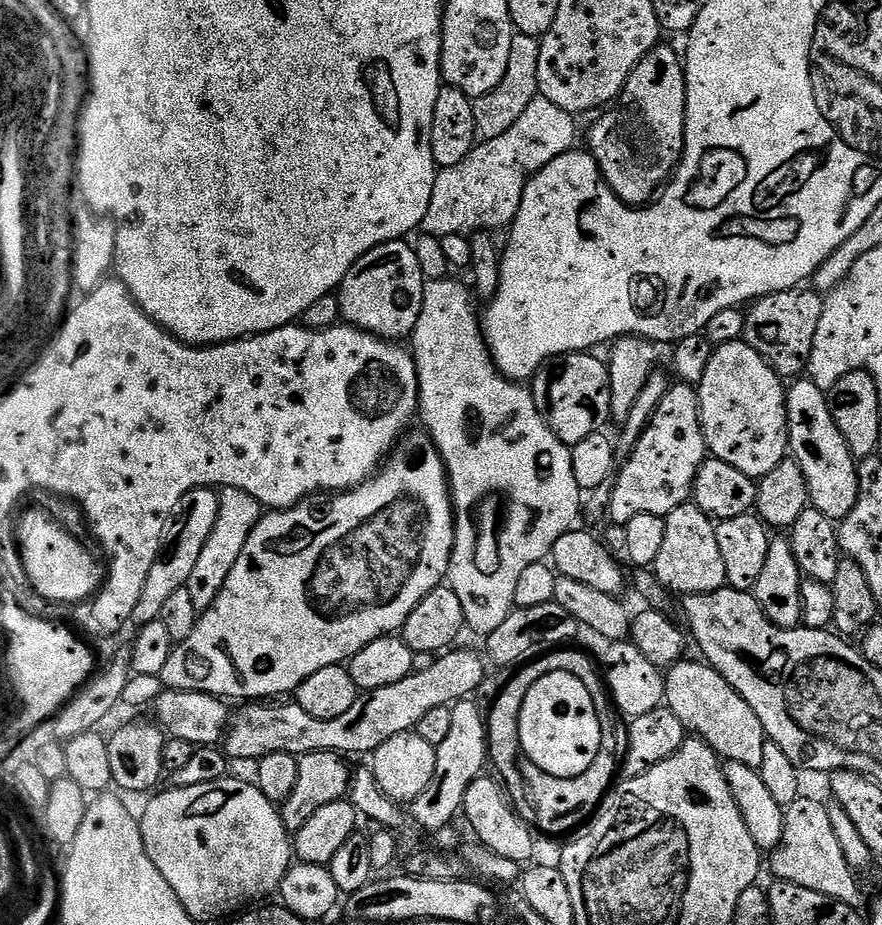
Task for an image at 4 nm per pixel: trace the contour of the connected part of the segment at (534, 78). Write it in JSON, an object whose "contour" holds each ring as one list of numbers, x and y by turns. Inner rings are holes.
{"contour":[[516,32,510,42,510,63,506,66,506,74,502,74,502,82,494,86,486,94,475,97,472,101,474,106,474,130,477,141,499,138,506,134,518,118,522,118,522,113,530,102,538,95,538,54,540,53,540,42,535,36,527,36,521,32]]}

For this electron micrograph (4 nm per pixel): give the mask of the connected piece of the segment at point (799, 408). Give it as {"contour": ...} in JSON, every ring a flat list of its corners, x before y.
{"contour":[[800,378,787,389,788,405,788,446,805,476,811,507,817,508,826,518,842,521,854,502,858,502,857,459,846,446,842,430,832,417,825,389,819,388,810,378]]}

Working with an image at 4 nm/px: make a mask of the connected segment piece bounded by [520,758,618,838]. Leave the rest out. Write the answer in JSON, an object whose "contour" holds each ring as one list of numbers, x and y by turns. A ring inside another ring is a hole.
{"contour":[[594,758,594,763,596,763,596,768,590,768,590,770,586,770,586,774,578,774,569,780,557,776,548,776,546,770,542,770,538,766,527,762,521,763,520,769,526,770,524,786,530,797,530,804,532,800,533,806,536,807,534,820,542,820,542,822,534,822,535,827,541,833,552,838,563,837,565,833,561,828,558,828,558,824,569,824,573,830,579,829,599,808,613,787,618,774,604,772,604,776,600,776,600,760],[548,824,556,824,556,828,550,830]]}

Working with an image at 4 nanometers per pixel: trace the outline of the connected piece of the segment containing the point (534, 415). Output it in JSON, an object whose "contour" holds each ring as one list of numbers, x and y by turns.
{"contour":[[444,277,425,281,422,294,422,314,418,314,418,322,410,337,410,351,413,358,416,359,416,369,418,370,418,386,420,387,418,416,421,421,424,419,425,426,423,425,423,427,426,429,427,435,431,436,433,442,436,443,438,454,448,472,448,489,452,492,452,512,456,516,456,537,454,538,454,550,450,558,446,584,447,587,454,590,454,594,458,594,458,602,462,602,467,631,469,633,471,631,477,632,480,638,487,638,491,632,498,630,498,626,502,626,502,622,506,622,506,618,516,608,514,589,518,587,518,577,529,566,545,563,552,555,554,542,558,542,558,538,562,538,562,534,577,531,579,524,576,523,581,523,582,520,582,493,578,482,574,482,571,447,562,443,549,430,548,423,540,415,531,391,523,383,505,378,493,364,492,356,488,353,488,343,484,340,484,329,481,317,478,315,478,308,476,312,475,306,472,305,473,293,468,286,466,288,452,279]]}

